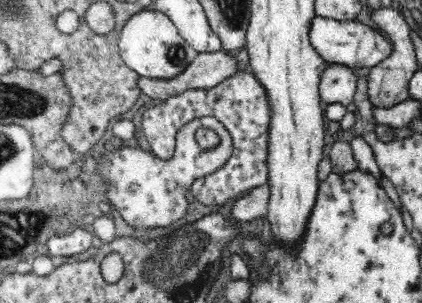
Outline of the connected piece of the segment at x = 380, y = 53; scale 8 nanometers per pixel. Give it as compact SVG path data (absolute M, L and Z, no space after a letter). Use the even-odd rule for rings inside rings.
M316 16L309 25L309 38L313 48L329 63L345 64L353 68L371 68L392 53L392 43L377 29L360 21L335 20Z

